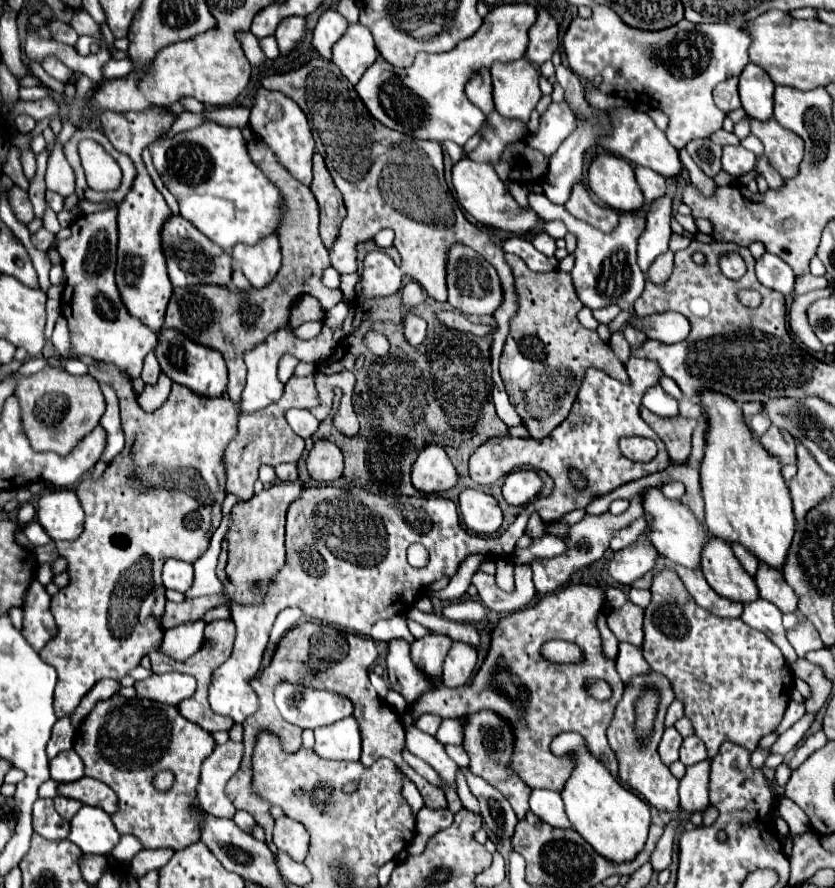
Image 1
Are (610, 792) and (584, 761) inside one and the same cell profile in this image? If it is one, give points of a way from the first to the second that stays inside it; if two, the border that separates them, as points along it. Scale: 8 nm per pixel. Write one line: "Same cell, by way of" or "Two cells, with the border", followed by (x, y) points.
Same cell, by way of (593, 781)

